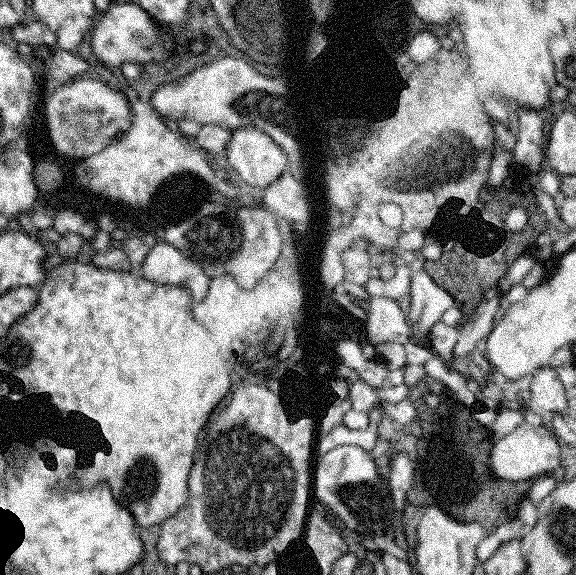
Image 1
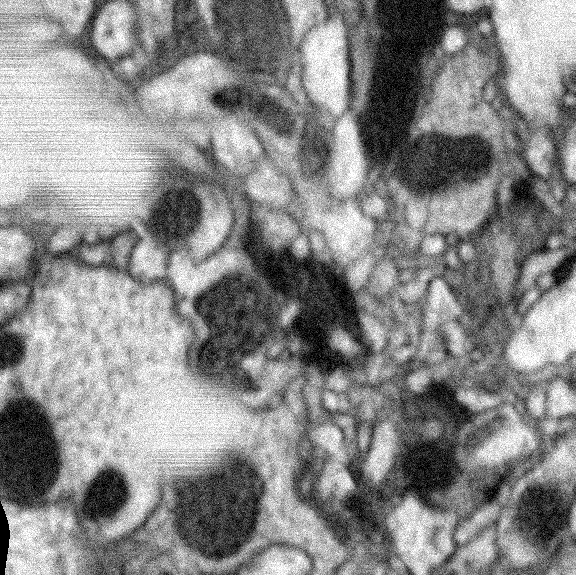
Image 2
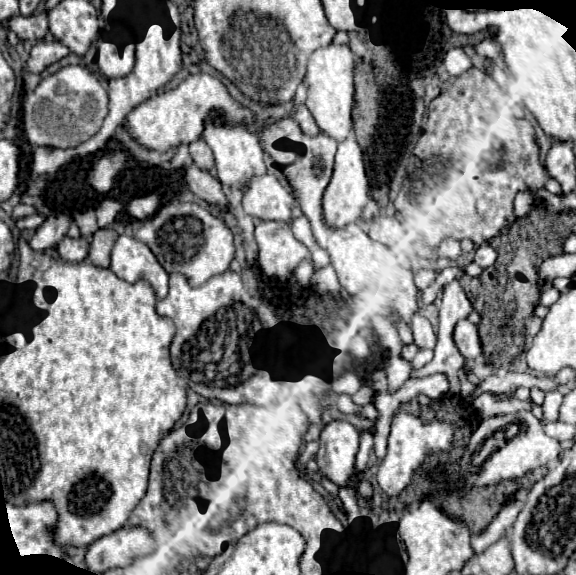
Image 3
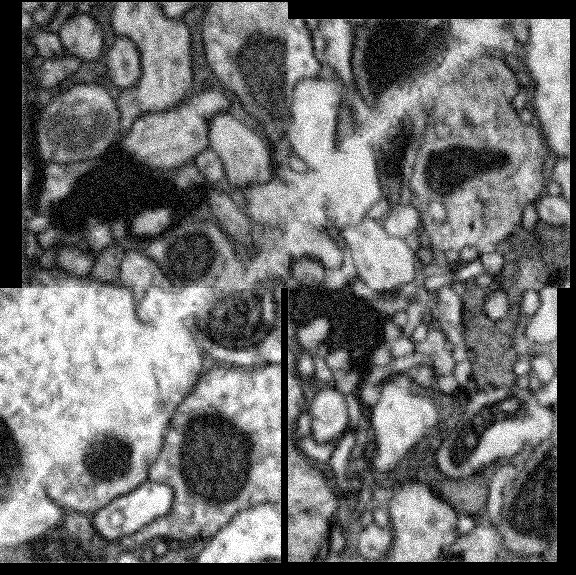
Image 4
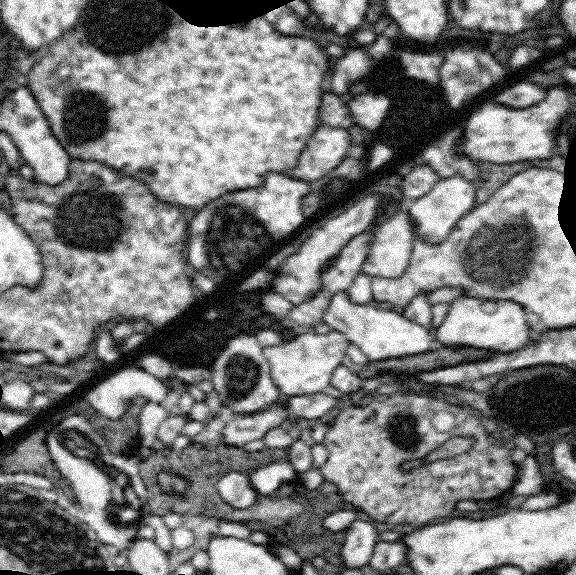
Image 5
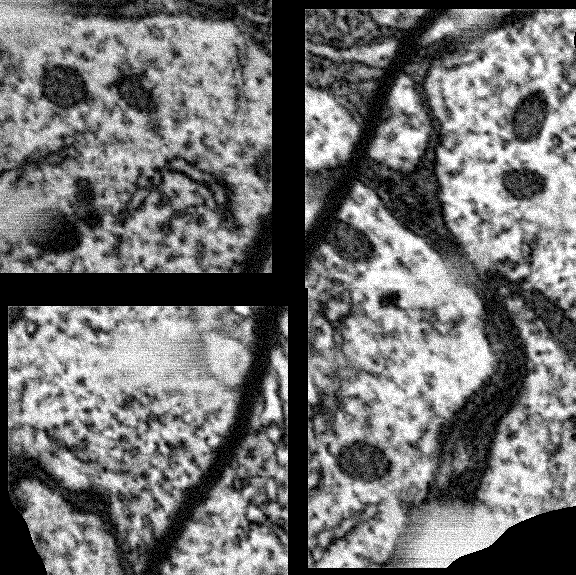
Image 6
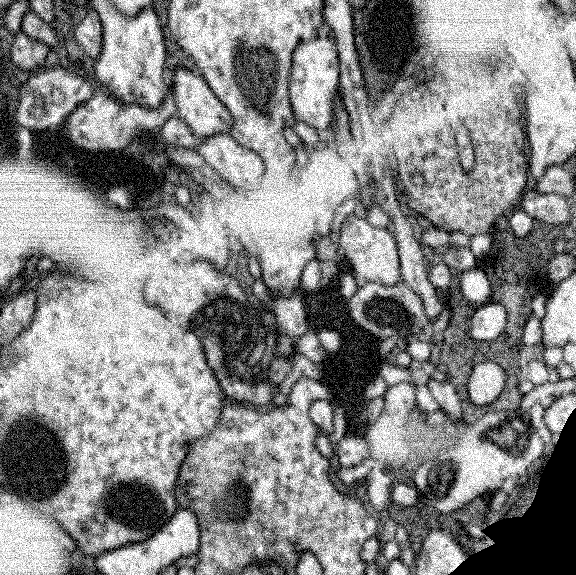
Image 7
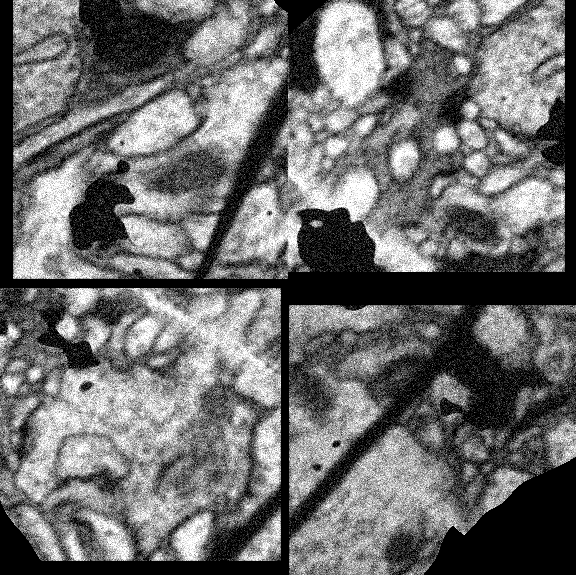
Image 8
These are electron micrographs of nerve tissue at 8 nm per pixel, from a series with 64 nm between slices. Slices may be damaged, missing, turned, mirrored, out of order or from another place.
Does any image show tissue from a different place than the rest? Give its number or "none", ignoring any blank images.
6

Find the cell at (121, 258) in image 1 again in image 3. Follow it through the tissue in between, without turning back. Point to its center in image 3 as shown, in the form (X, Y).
(74, 250)

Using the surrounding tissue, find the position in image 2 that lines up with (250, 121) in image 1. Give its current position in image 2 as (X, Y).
(232, 116)

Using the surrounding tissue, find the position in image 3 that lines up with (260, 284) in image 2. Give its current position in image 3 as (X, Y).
(265, 304)

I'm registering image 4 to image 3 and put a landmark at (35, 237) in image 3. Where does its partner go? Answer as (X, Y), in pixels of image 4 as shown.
(45, 250)

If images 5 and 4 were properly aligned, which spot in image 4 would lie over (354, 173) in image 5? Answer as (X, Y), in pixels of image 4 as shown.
(162, 251)

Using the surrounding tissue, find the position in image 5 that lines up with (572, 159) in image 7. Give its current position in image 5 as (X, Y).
(403, 572)

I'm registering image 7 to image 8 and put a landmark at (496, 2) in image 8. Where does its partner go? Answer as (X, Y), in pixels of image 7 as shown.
(547, 155)

